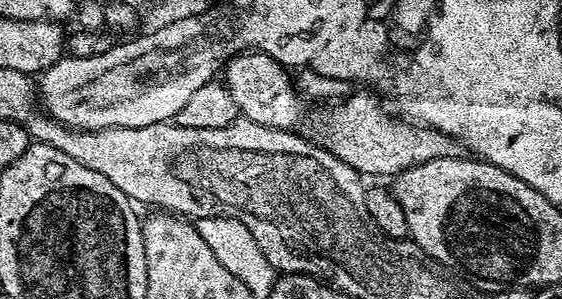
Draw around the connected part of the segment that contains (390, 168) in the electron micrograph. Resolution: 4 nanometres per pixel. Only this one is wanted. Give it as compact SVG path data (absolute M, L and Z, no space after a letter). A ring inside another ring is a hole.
M247 51L233 56L222 72L222 80L226 88L230 90L234 98L237 111L247 120L258 123L260 126L269 126L270 129L282 129L284 131L300 131L312 141L313 144L324 148L328 153L334 154L342 162L346 162L355 172L361 176L388 176L394 178L398 173L420 165L422 162L432 161L436 157L453 155L453 141L443 134L424 134L428 136L414 136L415 129L400 123L390 112L382 112L381 99L371 91L360 90L347 96L342 101L325 107L326 110L318 110L305 116L302 102L295 83L288 76L289 71L283 64L272 59L270 55L260 51Z

